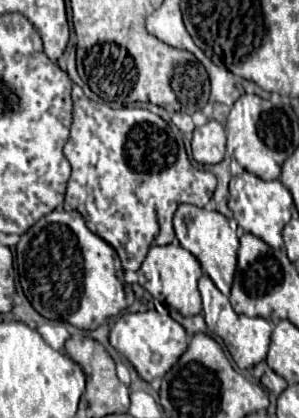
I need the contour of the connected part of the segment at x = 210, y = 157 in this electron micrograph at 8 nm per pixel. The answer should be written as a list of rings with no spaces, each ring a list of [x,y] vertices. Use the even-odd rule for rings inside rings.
[[[215,120],[195,128],[191,148],[199,164],[219,164],[225,156],[225,128]]]

